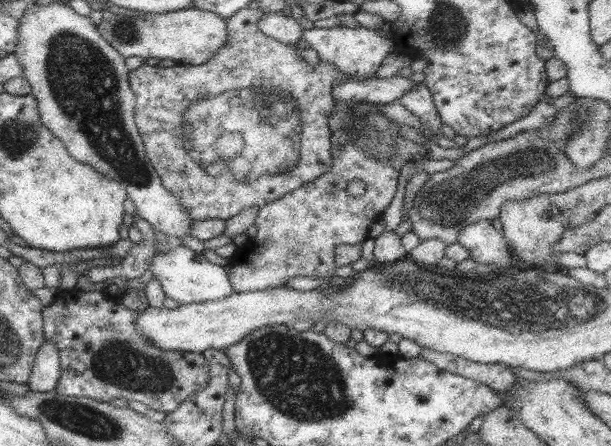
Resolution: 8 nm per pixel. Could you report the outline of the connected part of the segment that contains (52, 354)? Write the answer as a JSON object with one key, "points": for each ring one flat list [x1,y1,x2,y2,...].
{"points":[[50,339,39,347,30,378,28,387,32,392,49,392,56,389,60,377,60,355,58,347]]}

